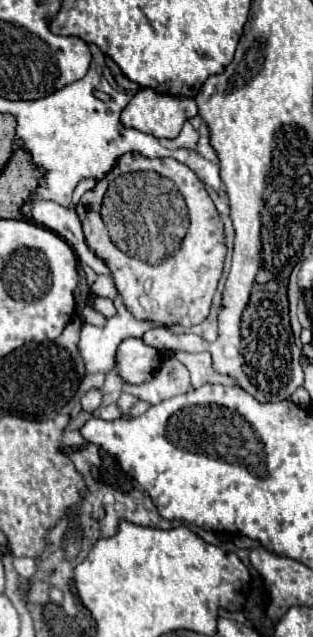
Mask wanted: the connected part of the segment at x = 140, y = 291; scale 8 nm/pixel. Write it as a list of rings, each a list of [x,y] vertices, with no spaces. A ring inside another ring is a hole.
[[[124,153],[118,159],[118,163],[112,167],[112,171],[106,173],[104,179],[100,179],[96,183],[94,189],[84,193],[76,213],[80,217],[88,249],[92,253],[96,253],[96,257],[102,259],[108,265],[108,269],[112,271],[112,279],[114,279],[118,295],[122,297],[124,305],[128,307],[128,311],[138,321],[152,321],[158,327],[180,325],[180,327],[188,329],[196,323],[202,323],[208,317],[212,297],[216,293],[216,285],[218,285],[218,279],[222,275],[226,247],[224,247],[222,221],[218,217],[218,211],[216,211],[214,203],[210,201],[210,197],[204,189],[204,183],[196,177],[196,173],[188,165],[184,165],[176,159],[170,159],[170,157],[166,157],[166,159],[148,159],[148,157],[138,155],[138,153]],[[128,171],[154,171],[154,173],[160,173],[160,175],[172,179],[176,183],[176,187],[180,189],[182,197],[186,199],[186,205],[188,205],[188,211],[190,211],[190,229],[188,229],[188,233],[182,241],[182,247],[172,257],[162,261],[160,265],[148,265],[140,259],[132,259],[126,253],[122,253],[110,241],[106,225],[102,223],[102,217],[98,213],[108,185],[118,175],[128,173]]]

